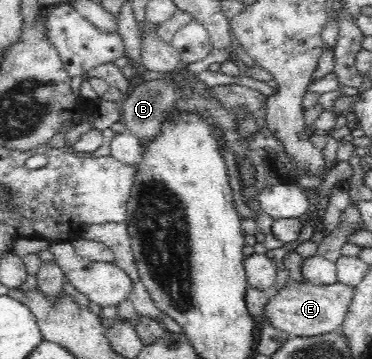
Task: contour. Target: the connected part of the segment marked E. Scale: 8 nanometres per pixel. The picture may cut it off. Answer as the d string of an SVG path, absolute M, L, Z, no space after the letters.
M289 279L284 288L277 291L275 296L271 296L261 321L269 319L273 327L293 337L311 339L333 333L342 326L354 292L354 286L339 281L323 286L313 284L306 279L303 282Z

